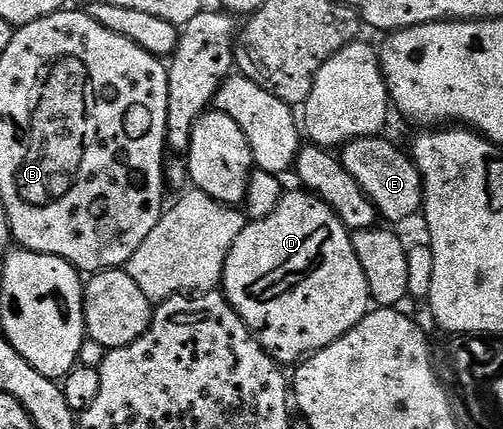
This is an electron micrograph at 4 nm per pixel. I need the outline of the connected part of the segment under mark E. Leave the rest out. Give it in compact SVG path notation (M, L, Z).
M384 136L355 138L345 142L338 157L346 172L350 172L354 180L358 180L362 192L366 192L368 199L376 206L377 215L385 223L404 222L411 214L421 213L424 205L424 185L416 163L394 143L387 142Z

